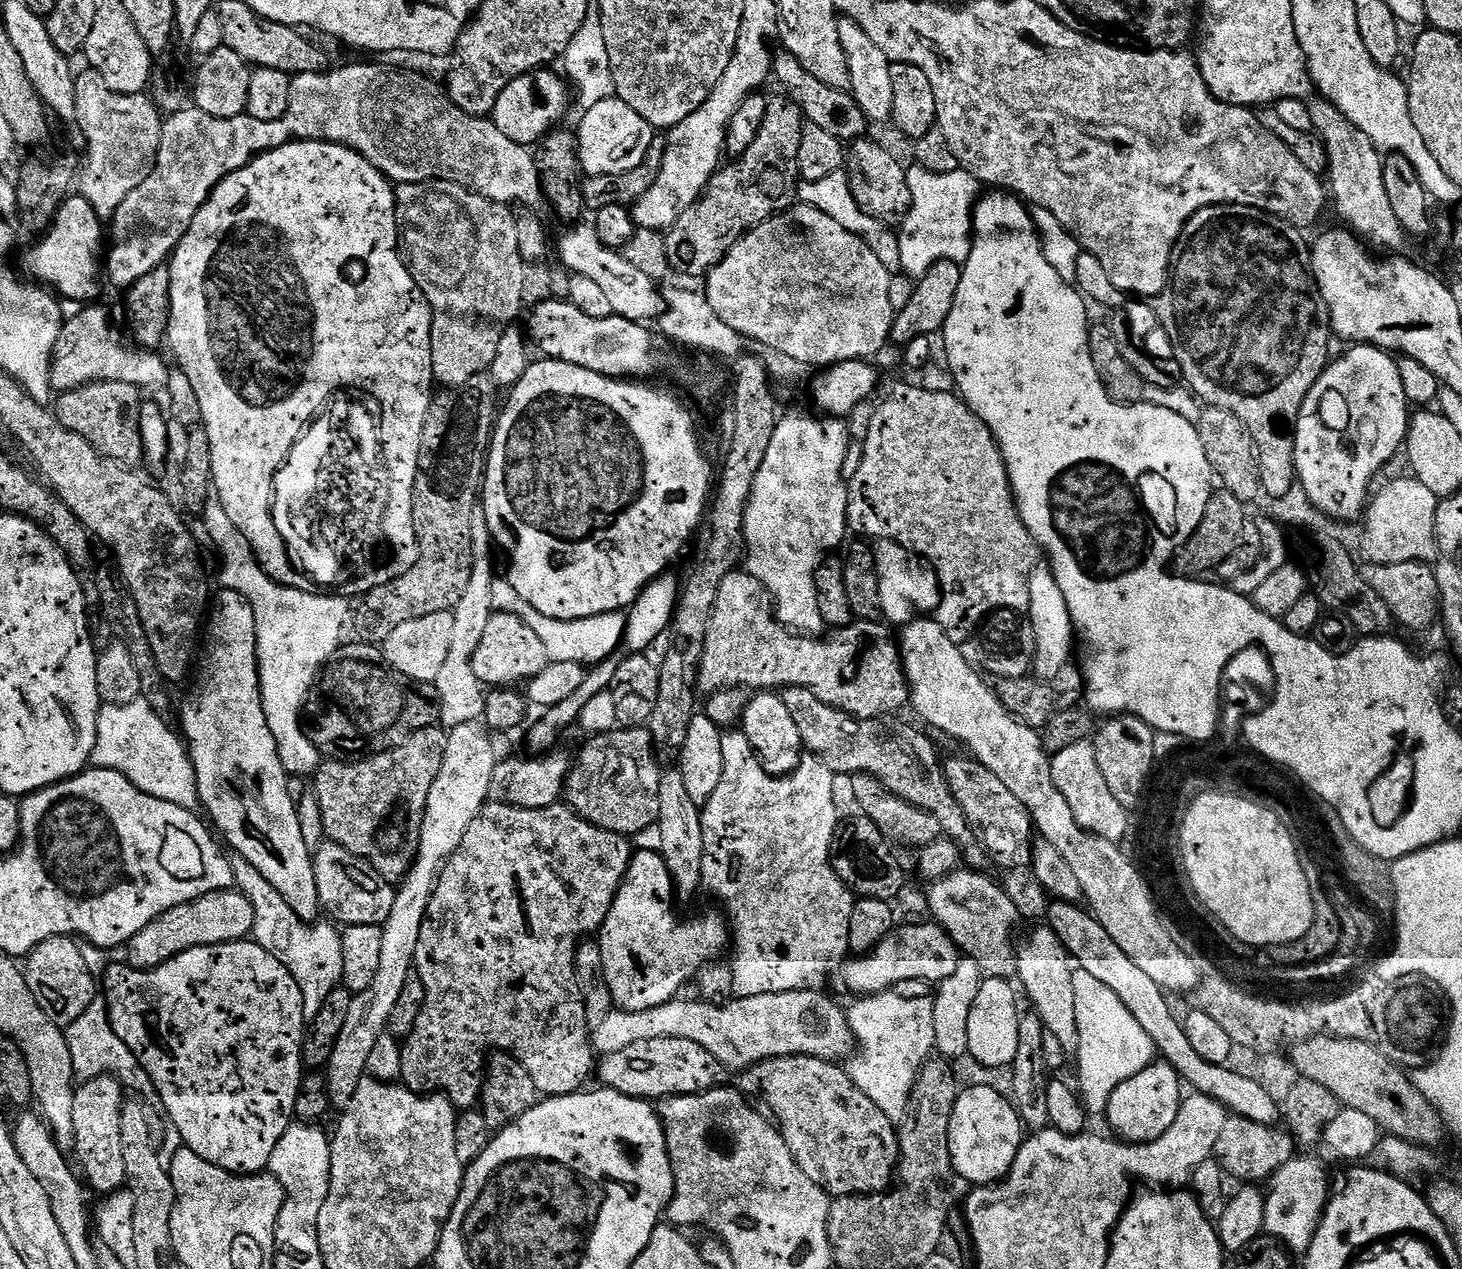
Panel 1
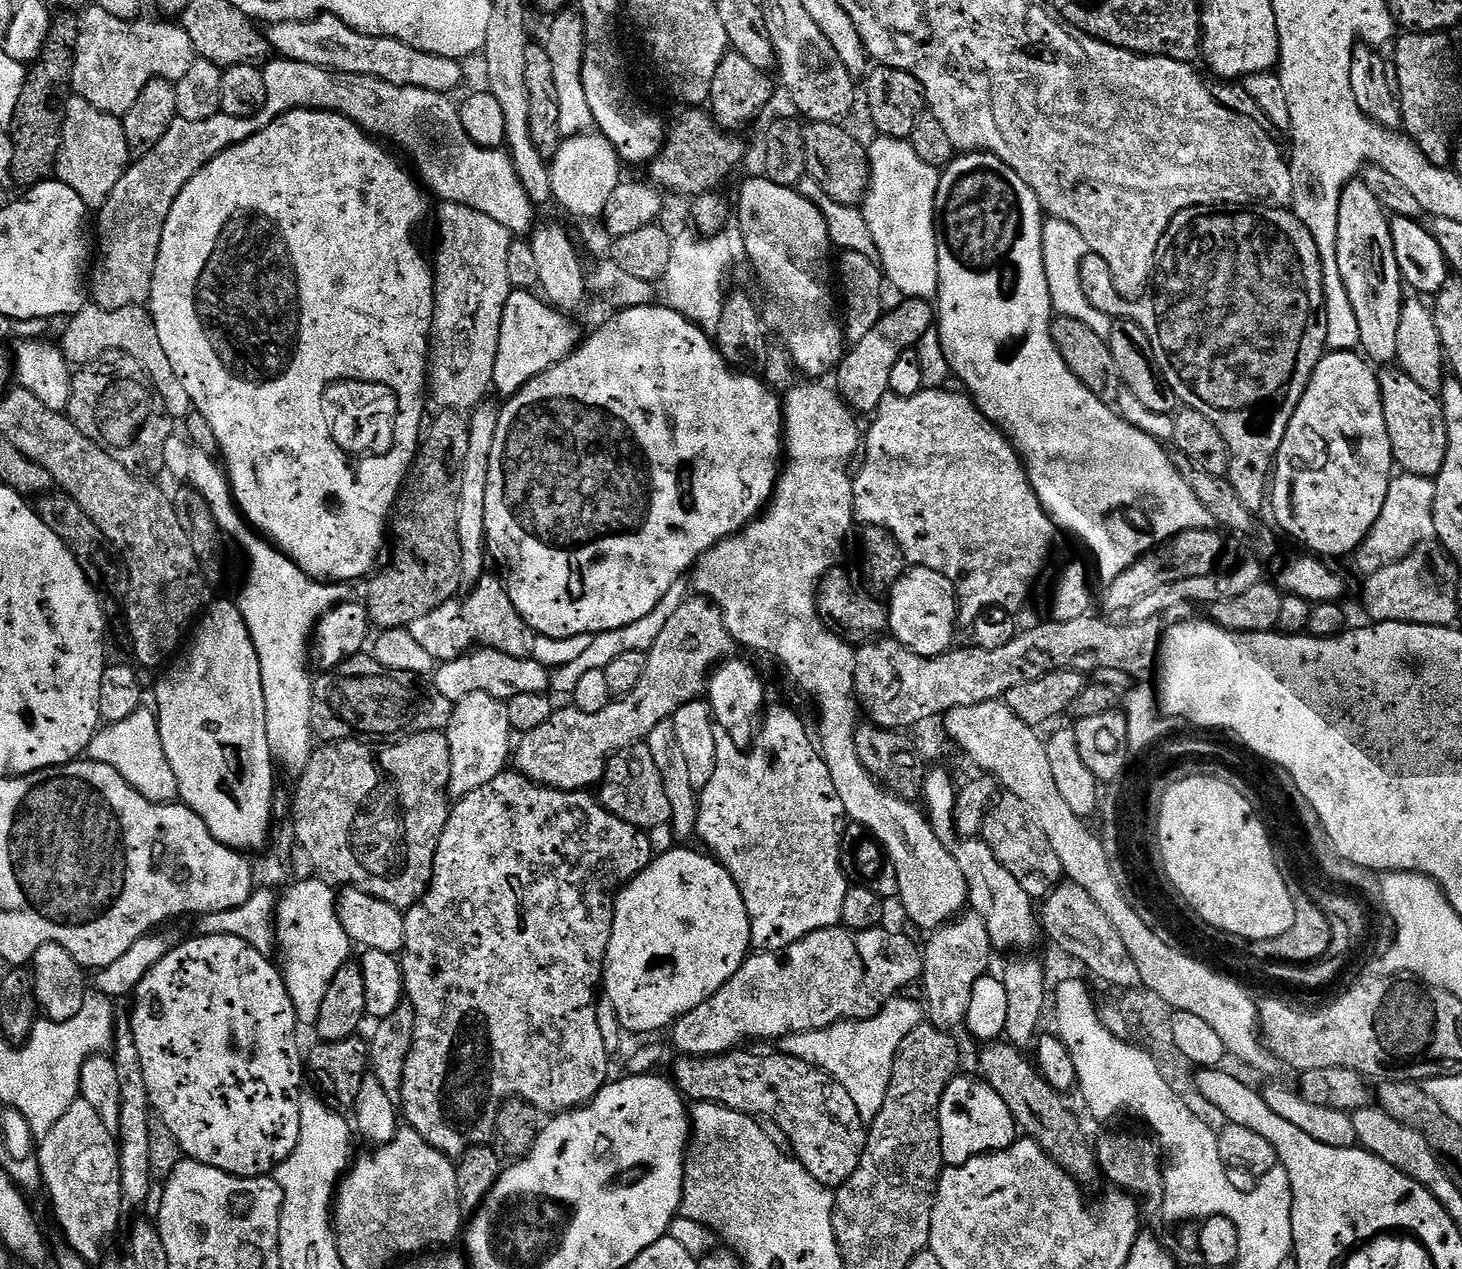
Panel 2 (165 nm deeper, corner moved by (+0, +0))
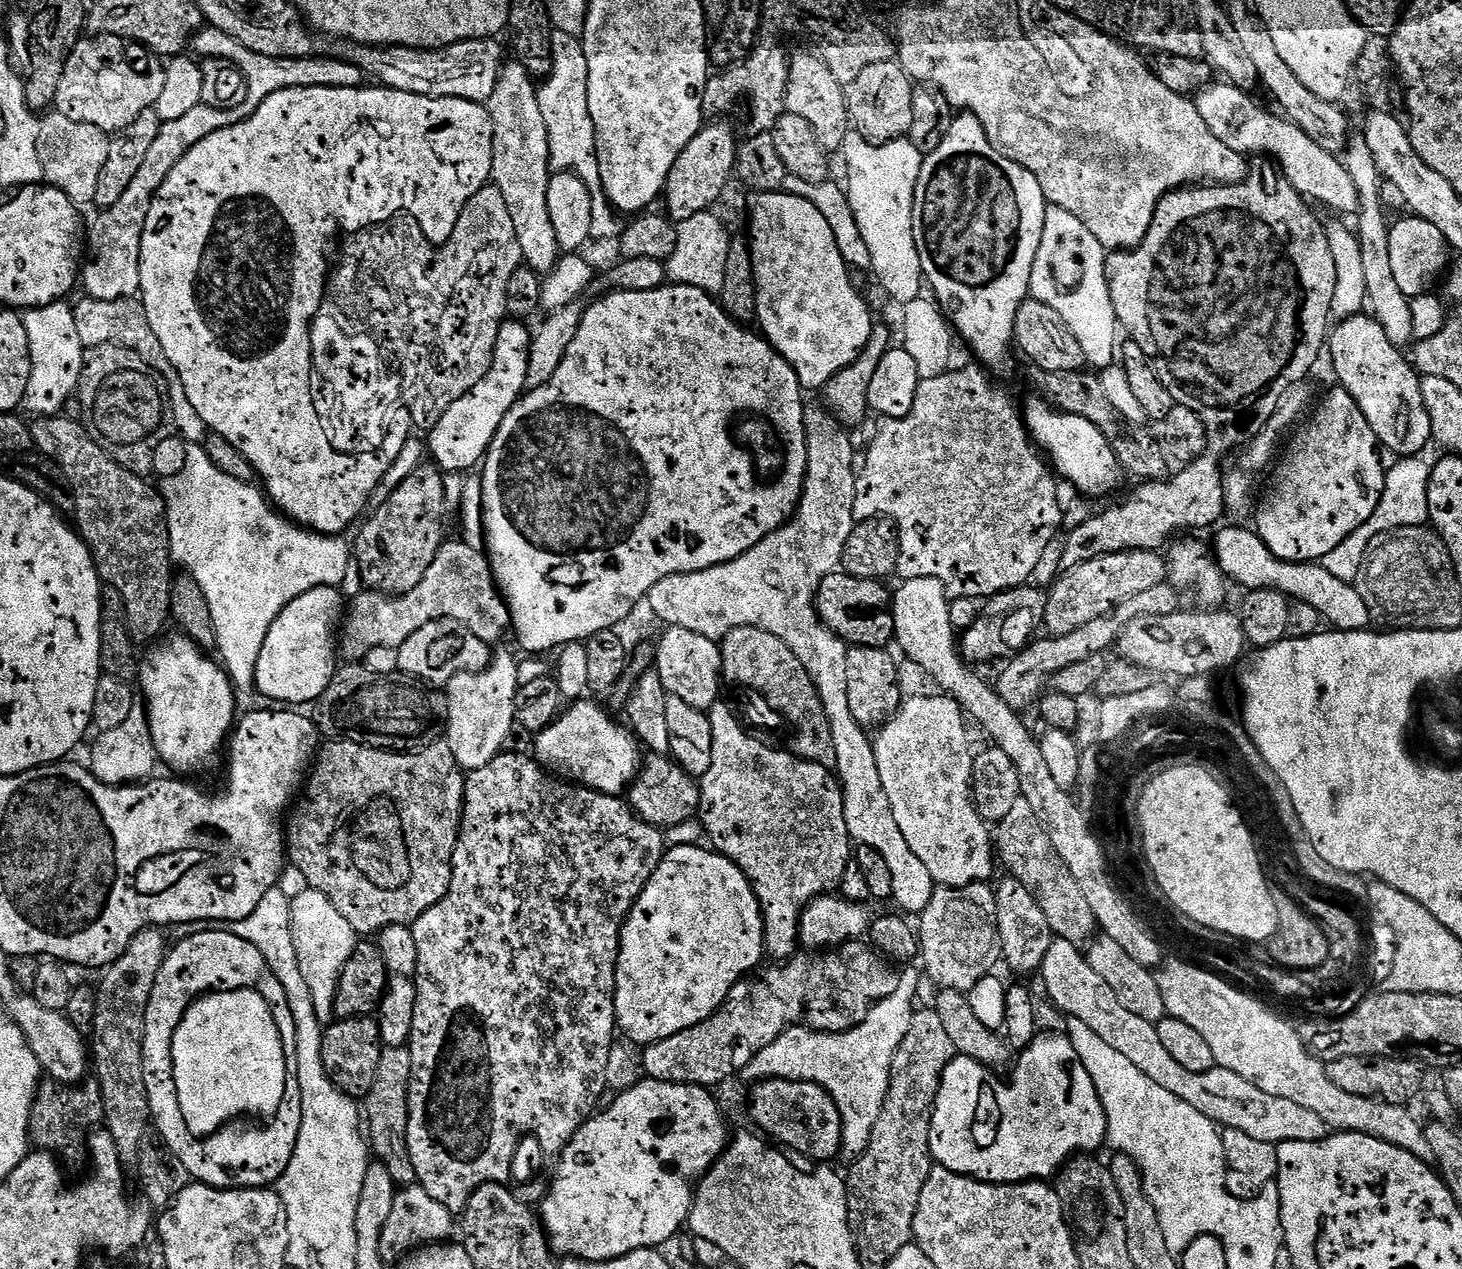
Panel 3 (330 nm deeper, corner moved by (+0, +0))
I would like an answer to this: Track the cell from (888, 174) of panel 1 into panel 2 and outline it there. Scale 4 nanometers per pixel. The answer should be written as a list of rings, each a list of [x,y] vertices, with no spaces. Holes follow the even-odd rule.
[[[812,122],[804,128],[804,149],[808,163],[807,175],[815,178],[834,198],[834,202],[859,205],[868,195],[868,185],[872,183],[872,168],[868,165],[868,149],[859,144],[840,124]]]

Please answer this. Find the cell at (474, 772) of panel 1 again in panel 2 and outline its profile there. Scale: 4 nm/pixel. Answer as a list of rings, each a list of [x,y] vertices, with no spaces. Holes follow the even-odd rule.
[[[470,694],[455,701],[452,720],[446,729],[450,746],[449,793],[459,798],[486,786],[490,778],[498,778],[510,760],[510,749],[514,744],[514,733],[508,721],[508,709],[490,694]]]

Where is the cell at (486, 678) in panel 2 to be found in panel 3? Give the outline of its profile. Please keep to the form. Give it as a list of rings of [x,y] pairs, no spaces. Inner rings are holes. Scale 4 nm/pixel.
[[[435,620],[426,626],[422,626],[422,630],[418,630],[406,638],[406,642],[402,642],[402,646],[396,649],[398,654],[399,671],[406,676],[414,676],[417,680],[423,680],[429,686],[446,686],[458,674],[463,672],[480,672],[492,663],[494,655],[489,641],[478,638],[478,634],[474,634],[466,626],[462,626],[462,622],[457,620]]]

